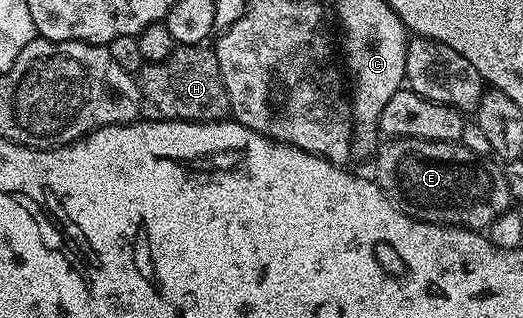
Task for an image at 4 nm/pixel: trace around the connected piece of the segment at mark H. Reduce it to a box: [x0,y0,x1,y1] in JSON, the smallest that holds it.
[136,46,230,123]

